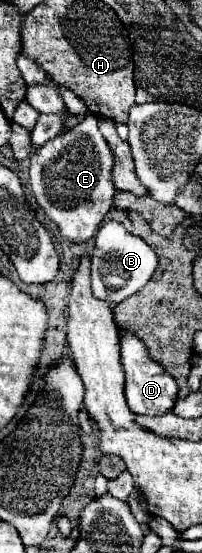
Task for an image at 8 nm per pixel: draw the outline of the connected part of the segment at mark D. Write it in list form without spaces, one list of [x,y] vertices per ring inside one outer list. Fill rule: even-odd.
[[[120,329],[118,337],[120,337],[120,363],[126,373],[126,401],[130,411],[136,415],[150,415],[150,417],[168,413],[178,399],[176,381],[154,359],[150,359],[148,349],[144,349],[144,343],[136,335],[130,335],[128,331]]]

